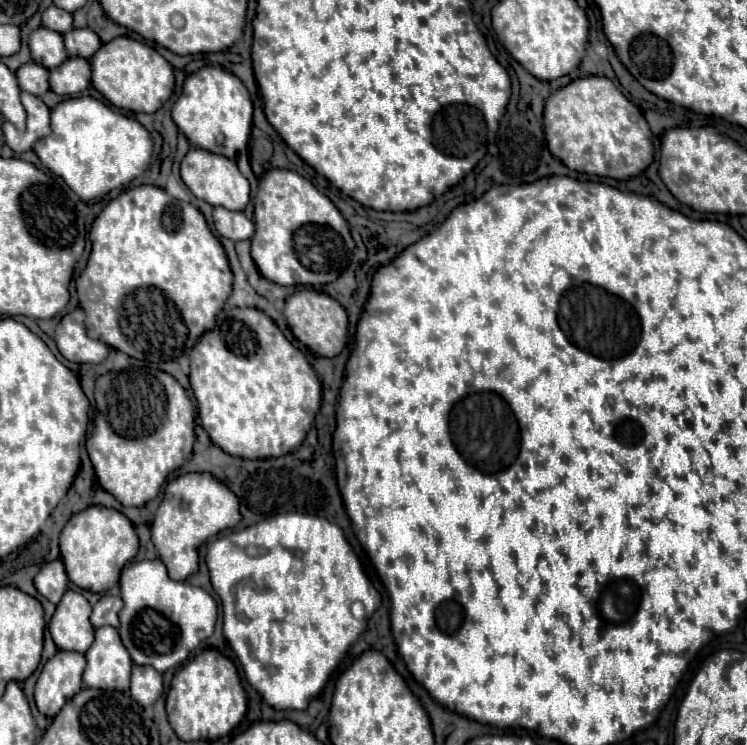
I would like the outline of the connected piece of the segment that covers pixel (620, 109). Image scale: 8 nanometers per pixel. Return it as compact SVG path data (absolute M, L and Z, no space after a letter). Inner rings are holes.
M578 77L554 91L544 103L542 127L550 153L578 173L624 181L652 163L652 133L642 111L608 77Z

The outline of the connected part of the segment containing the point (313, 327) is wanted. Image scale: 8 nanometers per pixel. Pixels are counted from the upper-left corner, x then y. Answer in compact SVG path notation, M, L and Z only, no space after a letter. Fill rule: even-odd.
M300 289L286 299L284 315L286 315L288 325L290 325L292 333L296 335L296 339L300 343L304 343L306 347L310 347L316 355L334 357L344 349L346 337L348 337L348 313L328 293L322 293L316 289Z

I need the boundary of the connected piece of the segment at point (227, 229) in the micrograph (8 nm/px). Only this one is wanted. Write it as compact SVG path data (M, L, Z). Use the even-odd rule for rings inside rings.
M214 207L214 227L222 237L232 241L250 239L254 235L254 221L242 211L230 211L226 207Z

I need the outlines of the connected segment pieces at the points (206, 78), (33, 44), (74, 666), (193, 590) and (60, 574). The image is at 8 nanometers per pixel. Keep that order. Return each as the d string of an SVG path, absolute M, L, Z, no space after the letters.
M206 65L186 77L184 91L172 107L172 119L194 147L238 161L248 151L252 129L252 101L244 83L230 71Z
M48 27L34 29L30 33L28 45L32 51L32 59L44 65L46 69L58 67L62 61L68 59L66 47L62 43L62 35L58 35L58 31L50 31Z
M58 651L42 667L34 691L34 699L42 715L54 717L64 703L82 689L84 667L86 657L74 651Z
M160 559L132 561L120 577L124 609L120 611L120 637L136 665L152 665L156 671L182 663L214 631L216 601L200 587L172 581Z
M56 559L44 565L40 573L34 577L34 585L40 595L44 595L52 603L58 603L68 587L68 575L66 575L62 559Z

